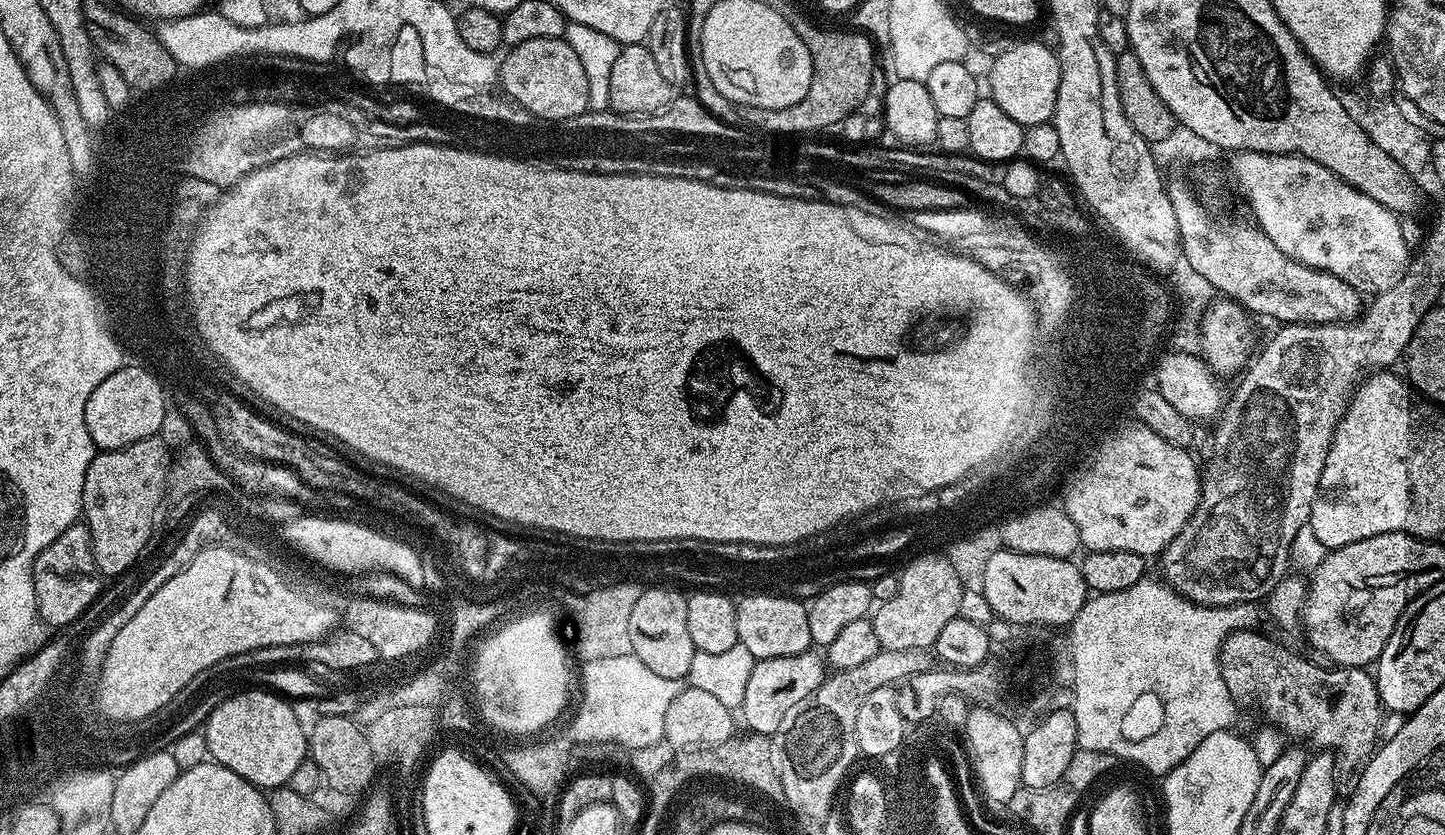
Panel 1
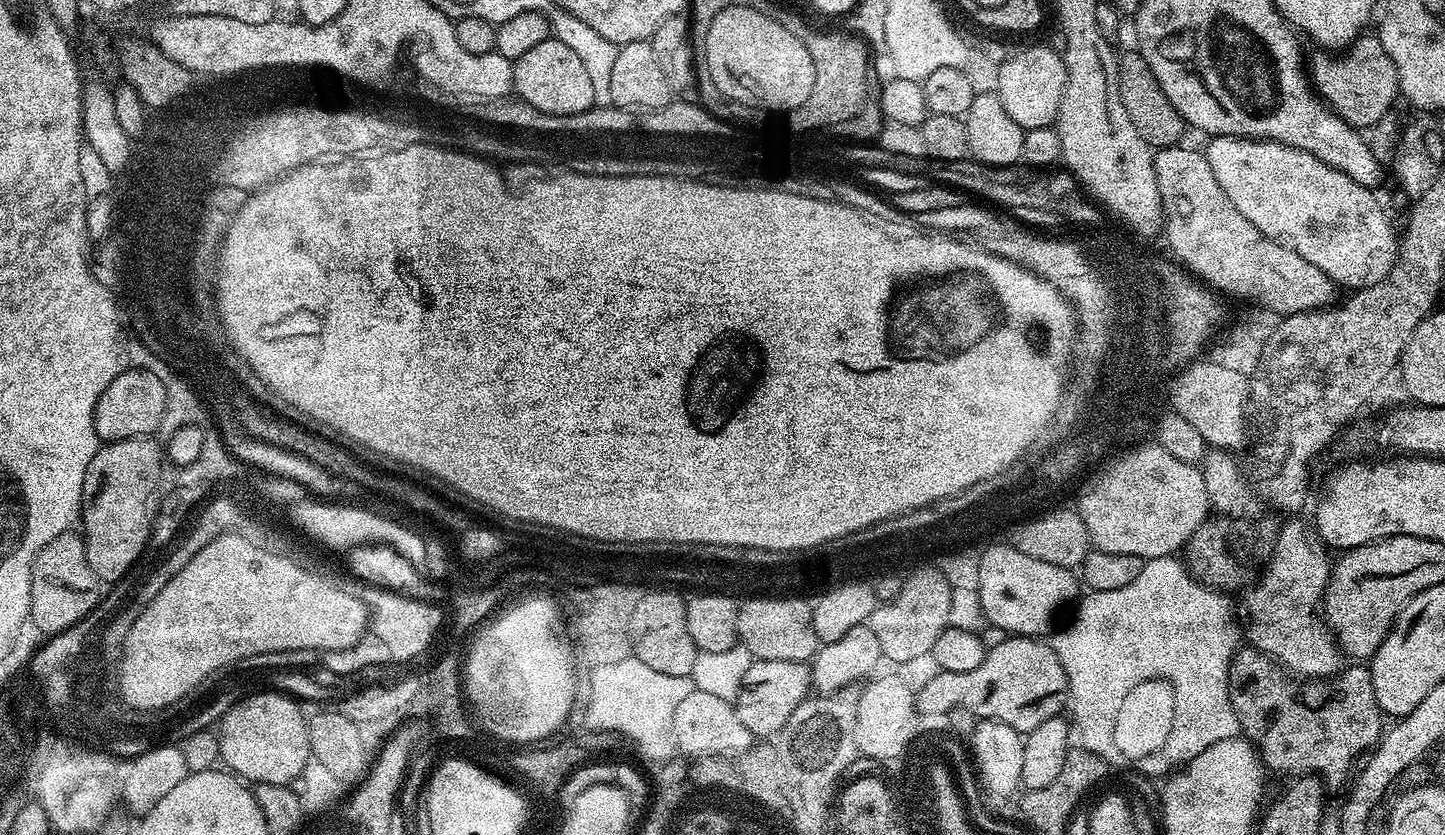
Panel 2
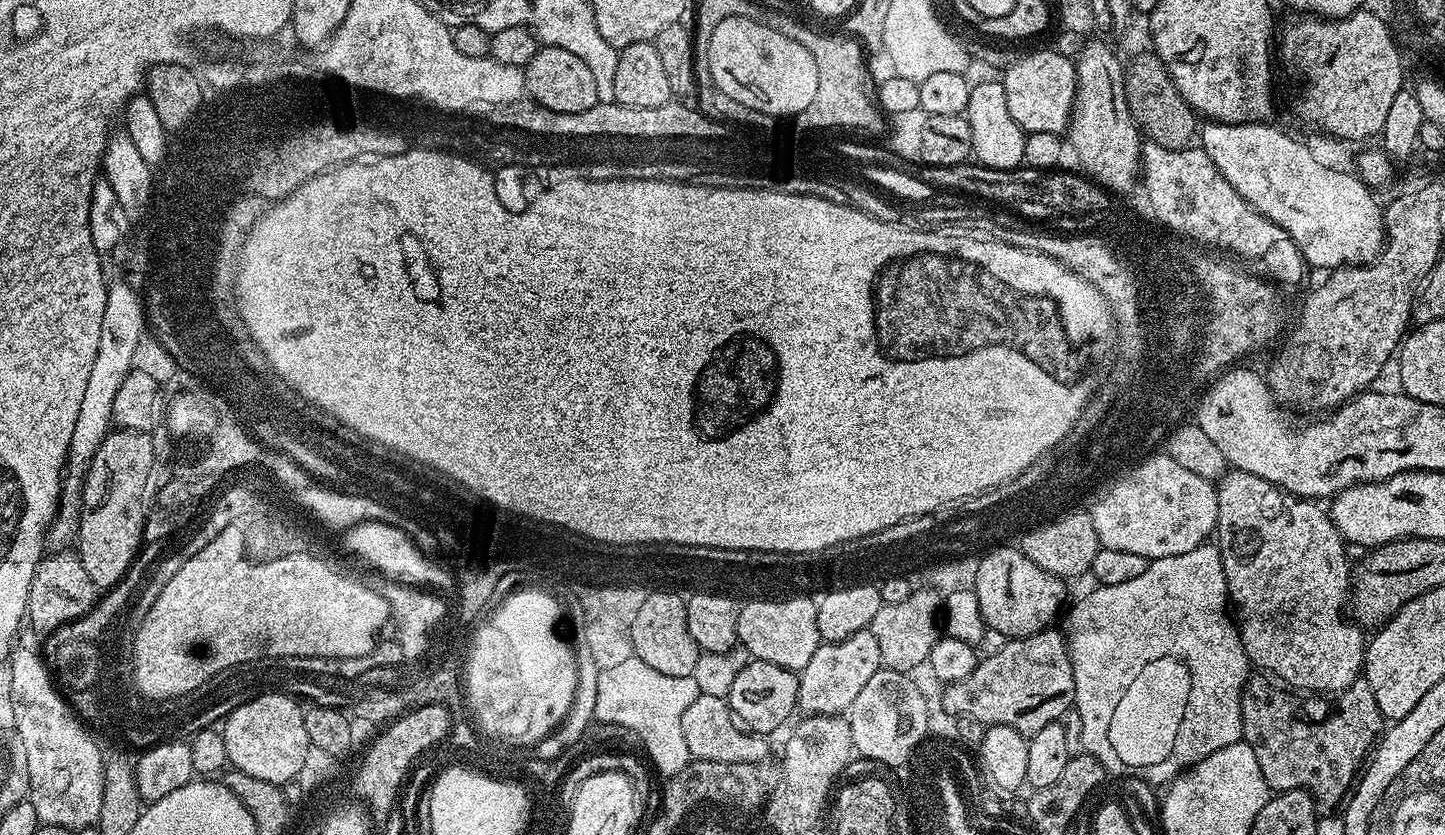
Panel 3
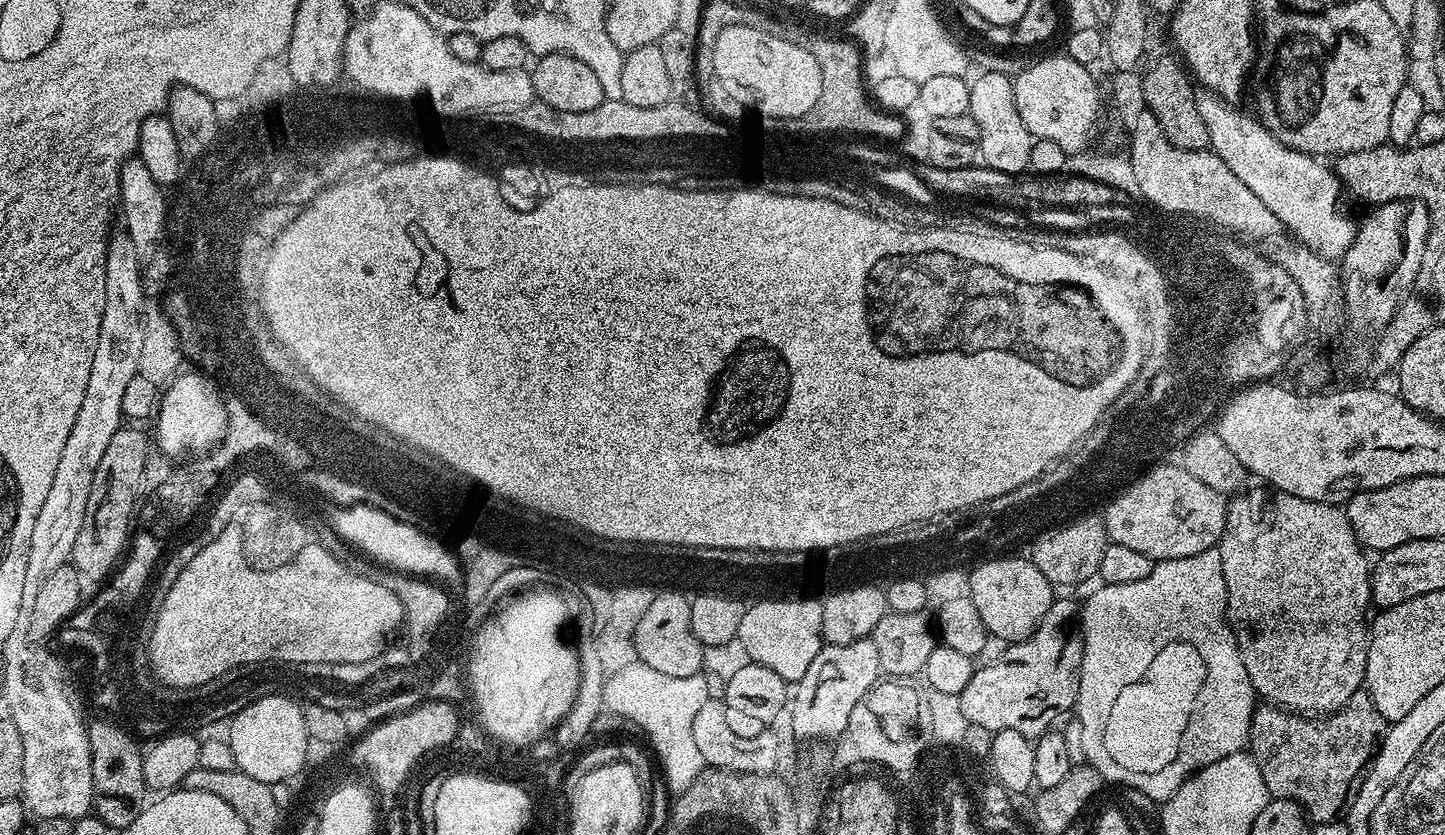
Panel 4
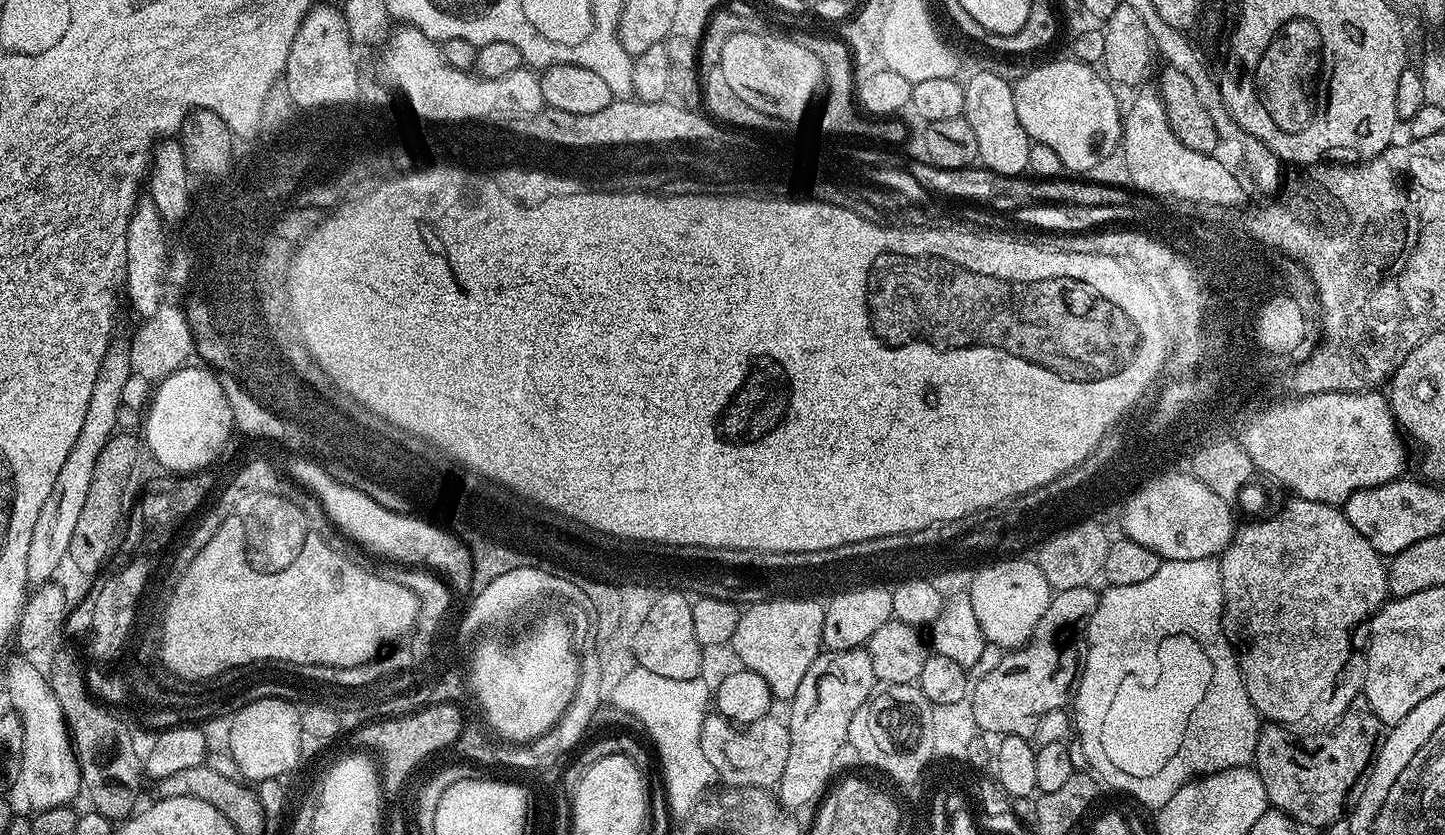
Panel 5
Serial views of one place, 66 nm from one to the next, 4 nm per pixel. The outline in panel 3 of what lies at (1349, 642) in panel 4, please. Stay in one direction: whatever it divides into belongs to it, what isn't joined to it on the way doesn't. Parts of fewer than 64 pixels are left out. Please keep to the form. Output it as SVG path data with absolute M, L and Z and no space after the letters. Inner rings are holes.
M1232 468L1231 470L1225 471L1224 475L1221 476L1219 480L1215 481L1215 486L1216 497L1218 498L1218 522L1216 523L1216 532L1218 533L1218 537L1220 536L1220 540L1218 539L1218 547L1220 550L1220 557L1222 558L1224 573L1226 574L1226 582L1228 583L1230 608L1234 613L1234 623L1237 630L1240 632L1240 641L1248 655L1249 665L1251 665L1253 669L1267 674L1269 677L1277 676L1282 683L1289 684L1289 686L1292 687L1289 689L1299 690L1301 693L1308 692L1304 694L1320 694L1316 692L1332 692L1331 694L1339 694L1345 692L1355 680L1361 679L1364 666L1366 636L1360 625L1353 622L1346 615L1346 609L1350 604L1350 589L1352 586L1352 573L1354 568L1351 563L1348 565L1347 550L1349 551L1349 549L1346 547L1346 541L1340 537L1340 532L1334 526L1331 515L1329 515L1325 509L1323 512L1323 510L1320 509L1323 507L1311 498L1294 496L1290 492L1285 492L1283 488L1277 488L1275 486L1258 486L1256 476L1249 472L1242 471L1240 468ZM1236 532L1240 536L1248 535L1244 540L1244 552L1232 552L1232 547L1236 544Z

